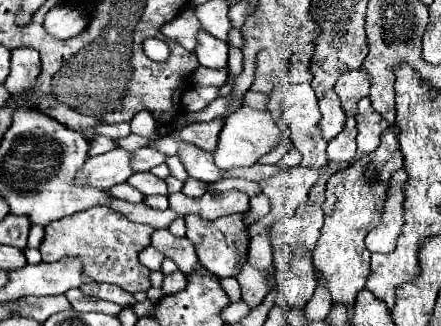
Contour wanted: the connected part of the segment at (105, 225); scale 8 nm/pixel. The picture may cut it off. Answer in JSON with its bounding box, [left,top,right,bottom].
[41,206,151,294]

